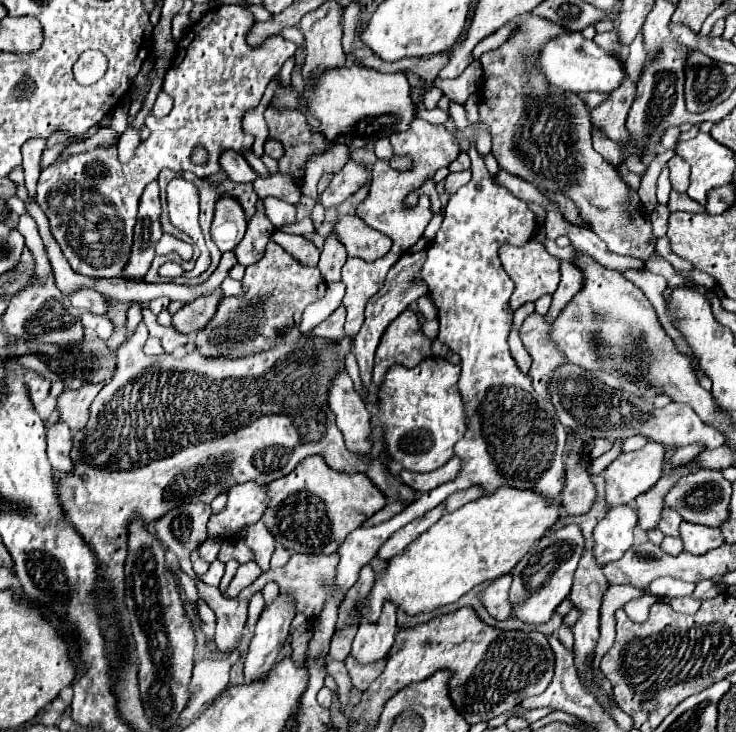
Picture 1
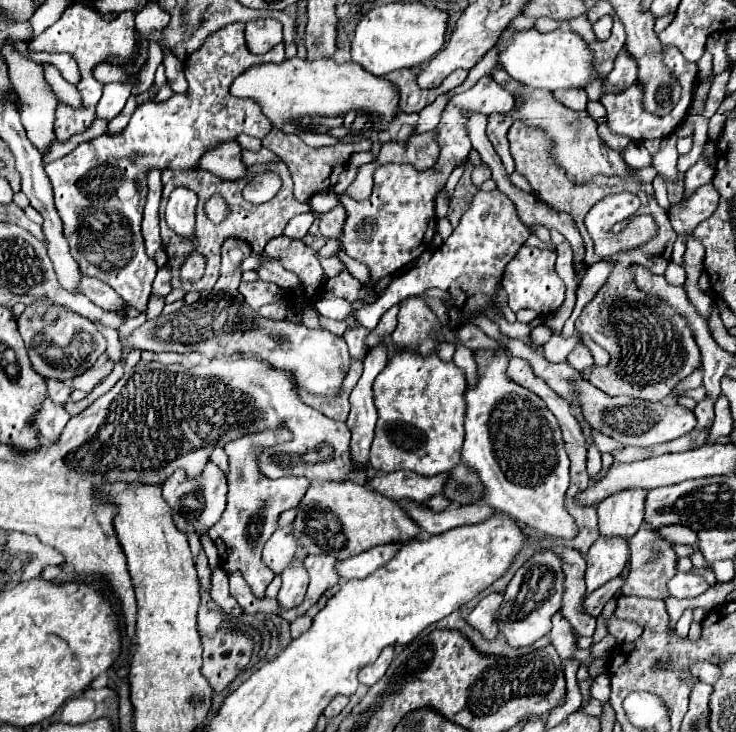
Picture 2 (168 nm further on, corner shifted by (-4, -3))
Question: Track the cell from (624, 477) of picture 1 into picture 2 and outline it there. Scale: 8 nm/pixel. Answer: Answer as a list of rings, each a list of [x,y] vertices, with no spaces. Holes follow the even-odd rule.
[[[625,489],[599,503],[599,531],[605,537],[631,537],[643,525],[647,489]]]

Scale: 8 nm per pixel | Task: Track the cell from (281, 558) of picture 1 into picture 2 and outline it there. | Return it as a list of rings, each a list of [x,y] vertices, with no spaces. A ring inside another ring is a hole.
[[[289,525],[289,527],[277,529],[269,537],[269,541],[265,543],[265,549],[263,549],[263,563],[275,575],[281,575],[287,569],[287,565],[291,565],[295,553],[297,553],[297,543],[293,541],[291,525]]]

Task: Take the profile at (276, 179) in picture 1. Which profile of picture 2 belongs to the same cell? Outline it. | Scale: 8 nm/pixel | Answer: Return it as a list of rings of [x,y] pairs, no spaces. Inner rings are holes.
[[[329,187],[329,189],[323,189],[321,193],[317,193],[317,195],[313,195],[313,197],[309,199],[309,209],[311,209],[311,211],[323,211],[323,213],[327,213],[327,211],[333,209],[337,203],[339,203],[339,201],[337,201],[337,195],[335,195],[335,191]]]

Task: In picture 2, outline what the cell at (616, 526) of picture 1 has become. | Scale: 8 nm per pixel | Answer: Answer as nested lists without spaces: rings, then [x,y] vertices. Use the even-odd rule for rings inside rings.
[[[601,537],[587,553],[585,583],[587,593],[617,577],[629,561],[629,541],[625,537]]]

